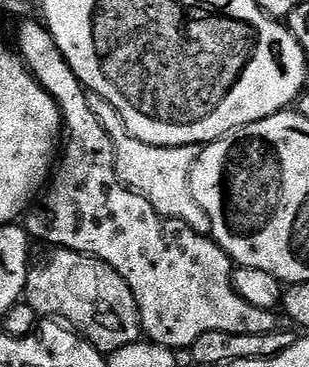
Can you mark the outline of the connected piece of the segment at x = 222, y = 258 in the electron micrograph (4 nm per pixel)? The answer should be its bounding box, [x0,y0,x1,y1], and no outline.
[16,16,288,351]

